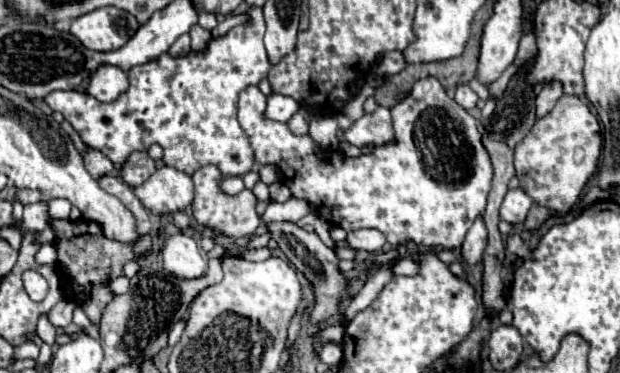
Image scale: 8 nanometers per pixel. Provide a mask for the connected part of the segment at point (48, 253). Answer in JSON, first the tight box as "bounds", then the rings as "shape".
{"bounds":[35,243,57,265],"shape":[[[54,243],[43,244],[36,254],[35,259],[39,265],[56,263],[57,256]]]}

